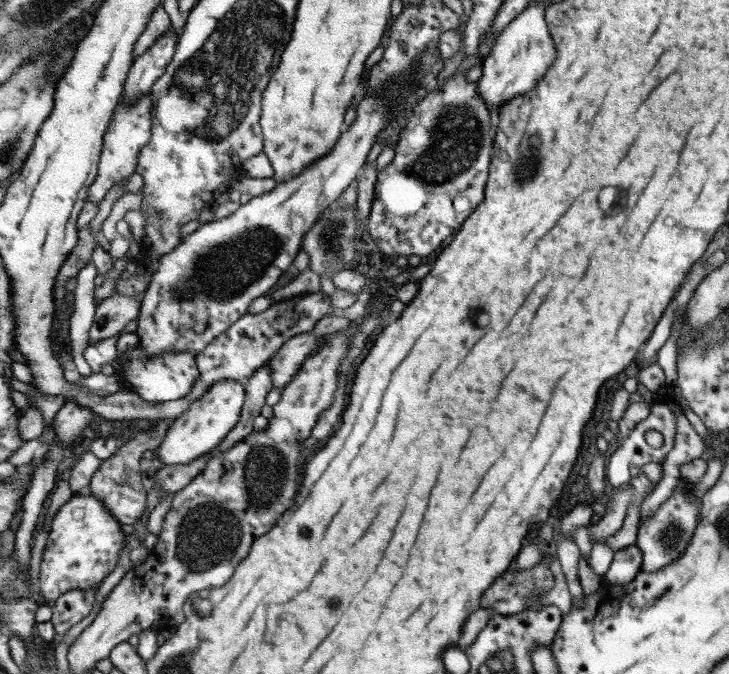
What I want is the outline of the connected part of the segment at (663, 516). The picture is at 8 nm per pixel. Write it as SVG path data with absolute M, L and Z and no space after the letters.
M681 480L672 490L672 493L654 510L650 518L642 520L640 524L635 545L642 551L642 569L646 572L656 571L672 561L679 559L686 551L696 525L700 522L700 509L702 500L692 502L692 489L687 488L687 482Z

